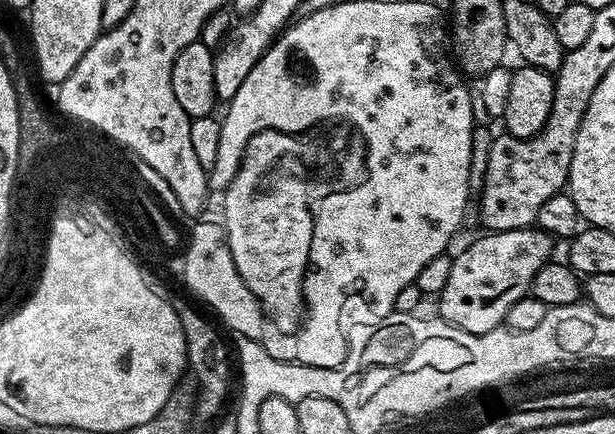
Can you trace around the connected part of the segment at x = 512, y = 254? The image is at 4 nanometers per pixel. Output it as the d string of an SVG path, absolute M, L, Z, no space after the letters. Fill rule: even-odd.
M530 227L487 232L459 257L456 255L452 259L449 282L445 282L445 290L441 290L437 297L443 321L478 336L493 331L506 321L509 306L530 293L537 270L552 259L552 237L539 231L538 227Z

